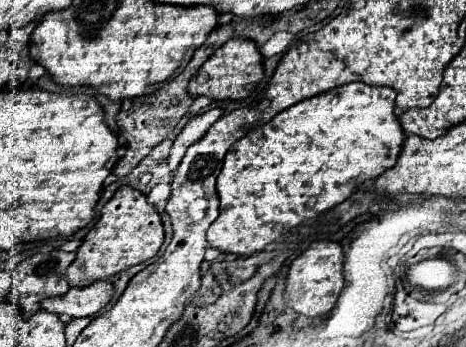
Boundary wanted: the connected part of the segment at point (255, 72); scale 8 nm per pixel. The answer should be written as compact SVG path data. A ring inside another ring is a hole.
M235 37L229 39L219 51L215 51L207 63L201 67L201 71L207 73L207 81L195 85L195 79L189 83L189 93L193 97L199 95L209 95L213 99L245 99L251 95L251 91L263 81L265 77L265 67L263 67L263 57L255 41Z

